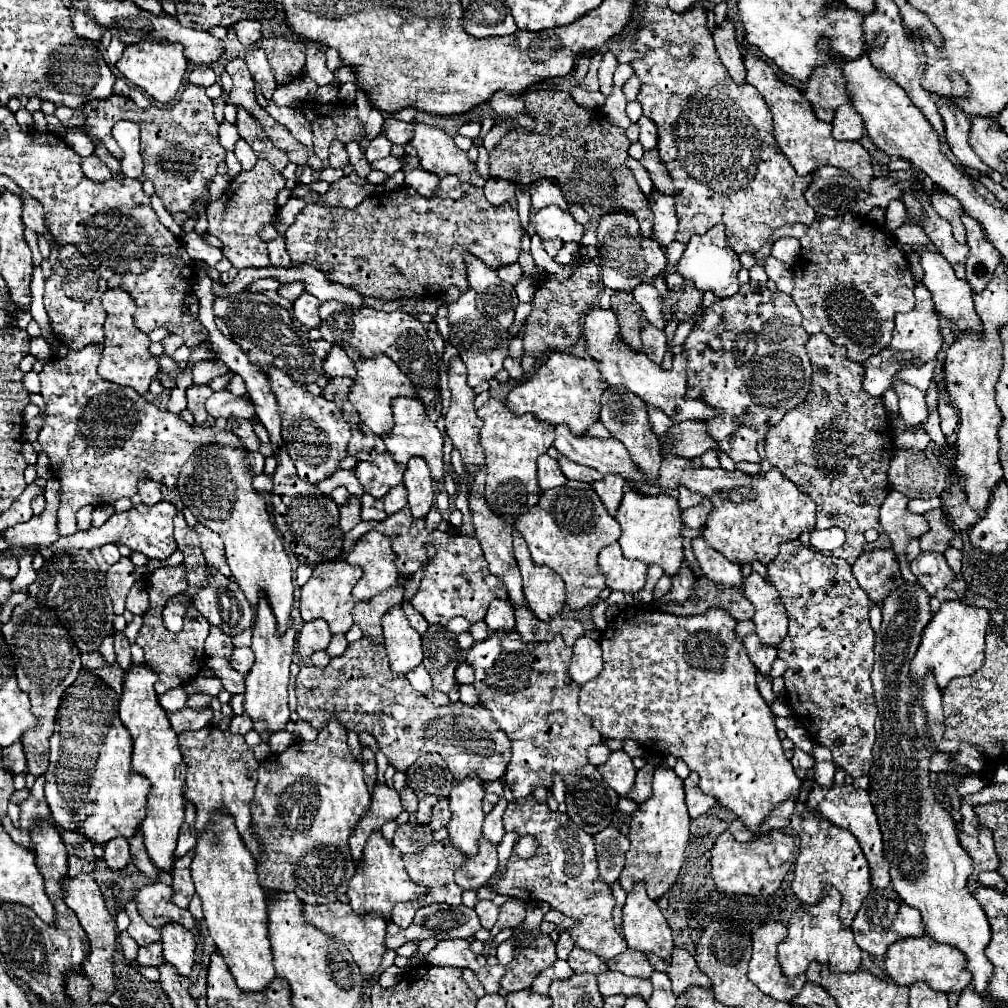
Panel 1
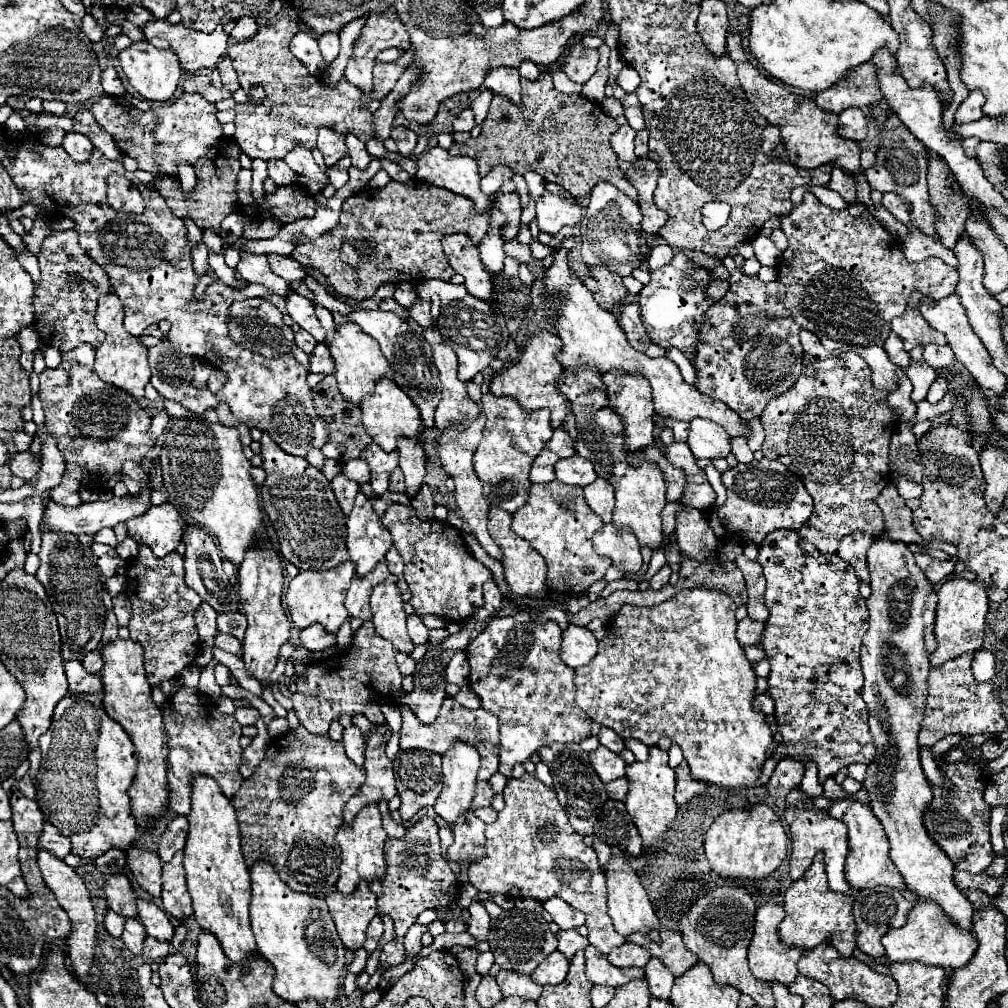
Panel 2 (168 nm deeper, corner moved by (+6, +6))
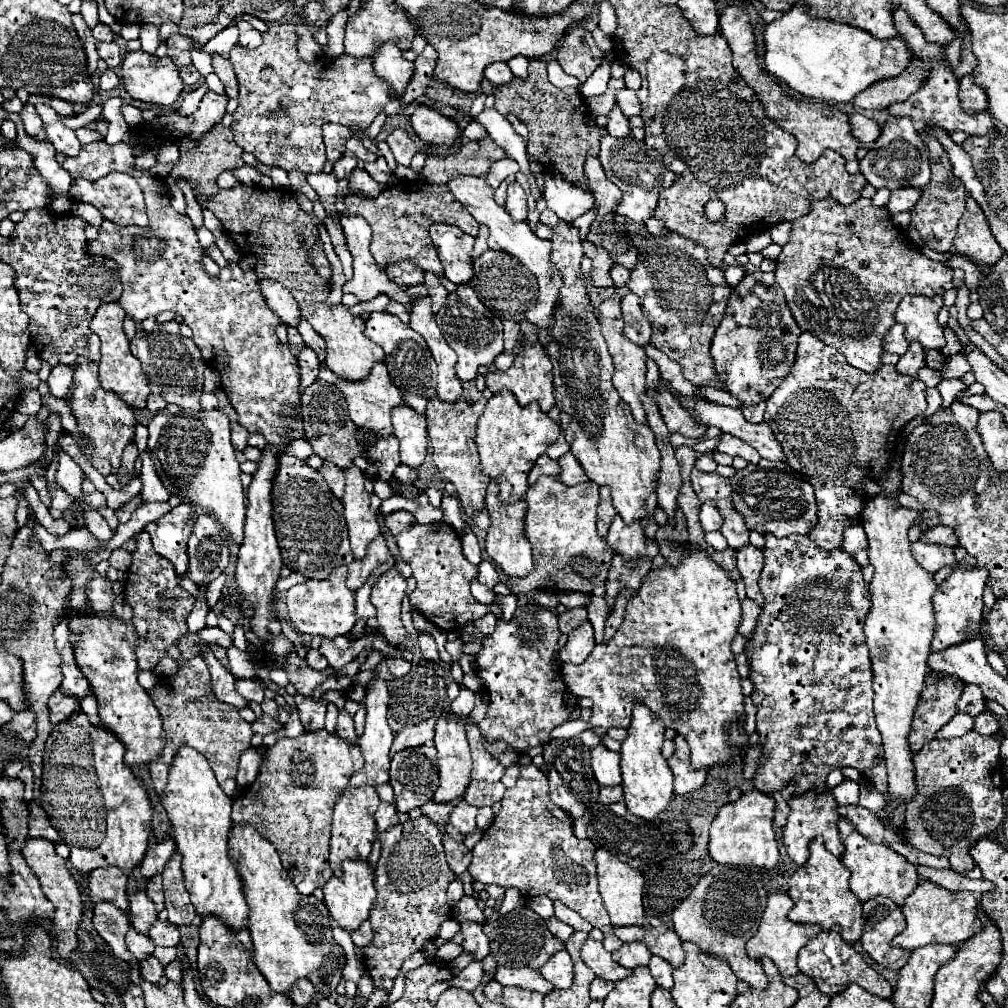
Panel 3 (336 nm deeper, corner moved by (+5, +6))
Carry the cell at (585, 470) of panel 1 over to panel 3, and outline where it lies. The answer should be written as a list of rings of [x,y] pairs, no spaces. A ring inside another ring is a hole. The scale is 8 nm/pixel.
[[[570,452],[564,454],[564,456],[558,460],[558,464],[562,466],[560,480],[562,480],[564,484],[568,484],[568,486],[576,486],[576,484],[582,484],[582,482],[588,480],[586,474],[584,474],[584,470],[582,470],[582,466],[578,464],[578,460],[576,460]]]

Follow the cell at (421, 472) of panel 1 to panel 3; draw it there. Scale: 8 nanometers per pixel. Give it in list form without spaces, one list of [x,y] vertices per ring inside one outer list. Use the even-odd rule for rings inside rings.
[[[402,404],[392,410],[392,426],[394,436],[400,440],[402,464],[418,468],[424,462],[428,450],[426,418],[408,404]]]

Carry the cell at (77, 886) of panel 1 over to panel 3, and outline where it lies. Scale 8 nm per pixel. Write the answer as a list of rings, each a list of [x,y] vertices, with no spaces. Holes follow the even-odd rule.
[[[26,838],[26,842],[22,844],[22,856],[24,856],[26,864],[34,870],[34,874],[40,878],[40,884],[42,884],[46,898],[54,904],[52,922],[54,922],[56,940],[58,940],[56,950],[62,958],[68,958],[70,952],[74,952],[74,948],[76,948],[76,930],[82,920],[82,900],[80,900],[78,886],[66,868],[66,860],[56,856],[54,842],[46,840],[46,838]]]

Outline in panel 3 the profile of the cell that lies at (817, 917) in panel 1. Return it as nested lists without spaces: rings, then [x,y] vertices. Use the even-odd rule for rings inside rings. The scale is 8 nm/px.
[[[822,836],[810,842],[810,858],[804,866],[800,866],[790,876],[790,890],[788,896],[794,900],[794,908],[788,914],[792,922],[804,924],[820,924],[822,930],[830,930],[832,926],[840,926],[842,938],[848,944],[854,944],[862,936],[864,920],[862,920],[862,902],[850,890],[850,870],[824,848]]]

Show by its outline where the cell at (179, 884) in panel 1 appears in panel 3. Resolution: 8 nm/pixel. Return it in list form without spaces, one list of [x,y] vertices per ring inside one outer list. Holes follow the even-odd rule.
[[[174,852],[162,872],[164,878],[164,898],[166,898],[166,910],[168,910],[168,920],[172,924],[184,926],[190,924],[196,918],[196,910],[190,902],[190,896],[184,888],[184,876],[180,868],[182,856]]]

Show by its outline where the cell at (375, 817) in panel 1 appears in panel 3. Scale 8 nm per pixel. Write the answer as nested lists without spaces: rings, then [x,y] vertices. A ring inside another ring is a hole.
[[[374,676],[368,684],[366,684],[366,698],[364,698],[364,706],[366,706],[366,724],[364,724],[364,734],[358,740],[358,746],[362,750],[364,756],[364,768],[360,772],[356,772],[350,778],[350,786],[378,786],[388,782],[388,770],[390,770],[390,746],[392,746],[392,730],[386,722],[386,710],[388,710],[388,690],[386,690],[386,682],[380,676]]]

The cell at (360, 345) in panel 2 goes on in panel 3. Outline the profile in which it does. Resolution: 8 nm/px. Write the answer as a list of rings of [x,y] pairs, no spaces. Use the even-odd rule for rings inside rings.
[[[236,184],[234,188],[220,190],[218,194],[204,198],[196,196],[202,208],[214,212],[214,216],[222,222],[226,234],[236,242],[238,250],[244,256],[252,256],[258,260],[254,272],[258,278],[274,278],[284,288],[288,288],[298,302],[302,318],[312,324],[312,328],[326,342],[326,368],[346,380],[362,380],[368,376],[372,364],[376,360],[384,360],[384,352],[378,344],[364,336],[364,320],[354,316],[344,304],[328,306],[330,282],[318,276],[316,268],[310,264],[308,250],[320,240],[318,222],[312,214],[300,210],[298,202],[290,188],[272,188],[264,190],[260,186],[248,188],[244,184]]]

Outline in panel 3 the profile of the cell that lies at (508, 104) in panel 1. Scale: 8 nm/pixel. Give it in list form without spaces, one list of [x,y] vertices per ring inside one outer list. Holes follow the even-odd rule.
[[[494,62],[494,64],[490,64],[490,66],[484,70],[484,76],[486,76],[494,86],[498,86],[498,84],[508,84],[508,82],[514,78],[514,74],[512,74],[510,68],[506,66],[506,62]]]

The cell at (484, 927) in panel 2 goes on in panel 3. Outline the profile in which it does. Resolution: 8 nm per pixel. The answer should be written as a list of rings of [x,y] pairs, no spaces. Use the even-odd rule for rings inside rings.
[[[462,922],[460,924],[464,942],[462,942],[462,952],[472,954],[474,960],[484,960],[490,954],[490,940],[484,936],[482,926],[476,922]]]

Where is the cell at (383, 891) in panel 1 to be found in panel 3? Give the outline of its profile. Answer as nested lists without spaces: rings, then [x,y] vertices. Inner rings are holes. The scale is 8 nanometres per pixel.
[[[348,786],[334,806],[332,820],[332,840],[330,840],[330,868],[336,876],[342,876],[342,860],[346,858],[368,858],[372,850],[372,842],[376,836],[374,812],[380,804],[380,798],[372,786]]]

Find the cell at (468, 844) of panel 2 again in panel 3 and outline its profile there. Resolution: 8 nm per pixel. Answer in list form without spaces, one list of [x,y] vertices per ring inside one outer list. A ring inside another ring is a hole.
[[[460,800],[460,802],[454,806],[452,814],[450,814],[450,822],[452,822],[462,834],[470,834],[470,832],[474,832],[474,828],[476,828],[476,810],[478,810],[478,808],[474,808],[472,804],[466,804],[466,800]]]

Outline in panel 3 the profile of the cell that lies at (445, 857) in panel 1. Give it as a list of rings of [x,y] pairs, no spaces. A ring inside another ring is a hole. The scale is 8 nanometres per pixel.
[[[428,816],[396,824],[394,828],[380,832],[378,838],[382,844],[380,866],[376,866],[374,874],[378,898],[368,918],[374,930],[374,940],[362,948],[362,952],[366,972],[374,980],[374,986],[390,992],[402,962],[418,952],[424,942],[438,938],[440,924],[452,918],[452,908],[446,902],[446,888],[456,874],[446,862],[442,832]],[[380,868],[384,870],[384,878],[380,876]]]

